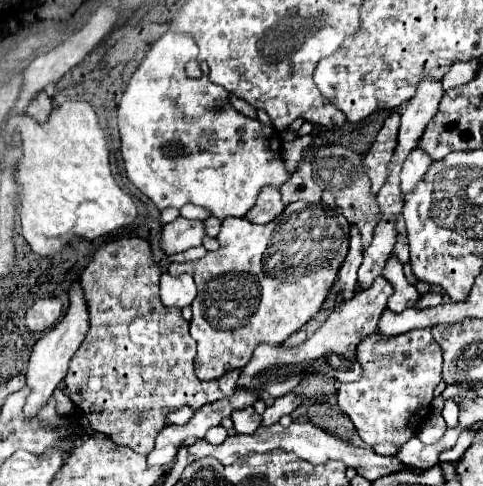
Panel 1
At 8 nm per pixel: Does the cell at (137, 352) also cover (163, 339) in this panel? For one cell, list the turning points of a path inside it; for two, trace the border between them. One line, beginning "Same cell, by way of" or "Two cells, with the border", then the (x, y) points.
Same cell, by way of (166, 356)

